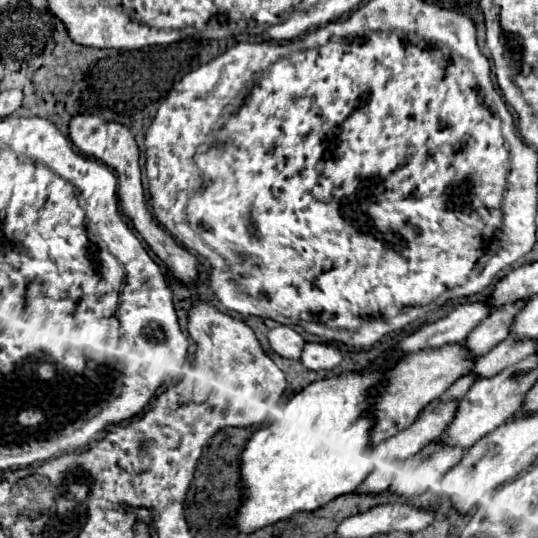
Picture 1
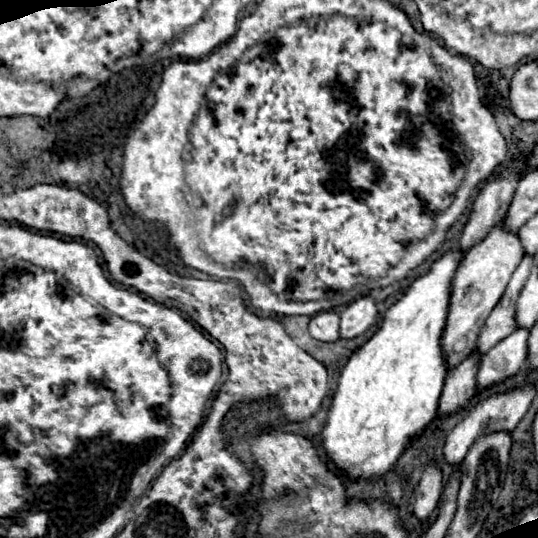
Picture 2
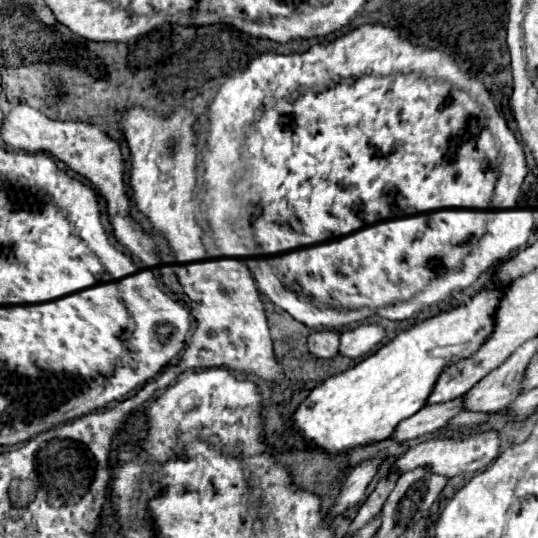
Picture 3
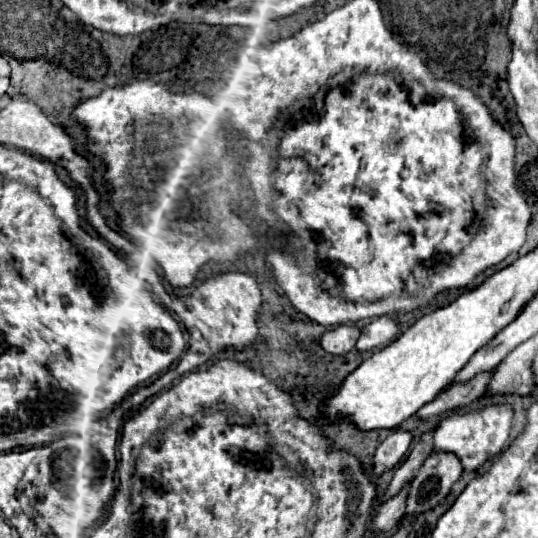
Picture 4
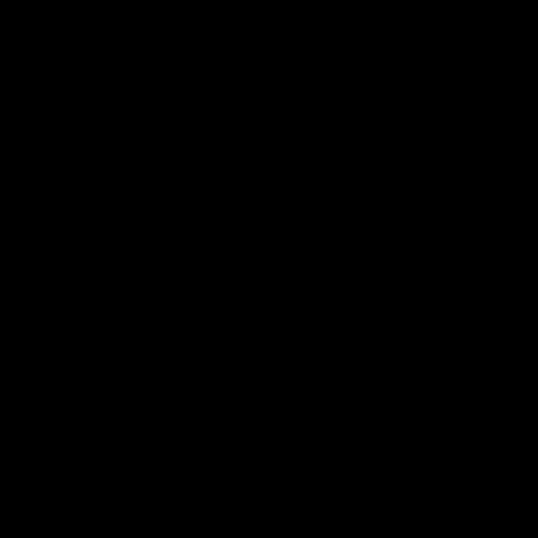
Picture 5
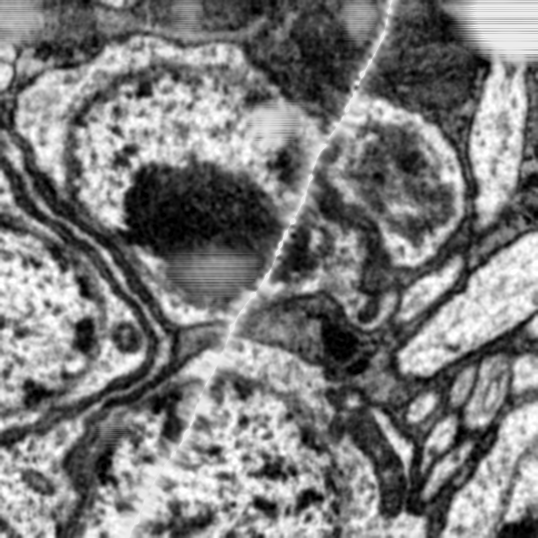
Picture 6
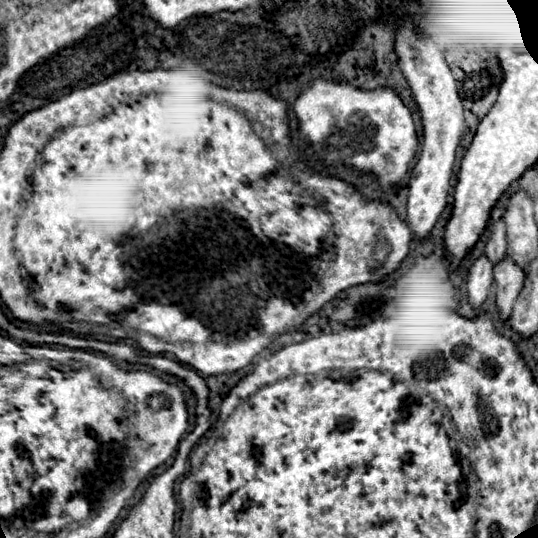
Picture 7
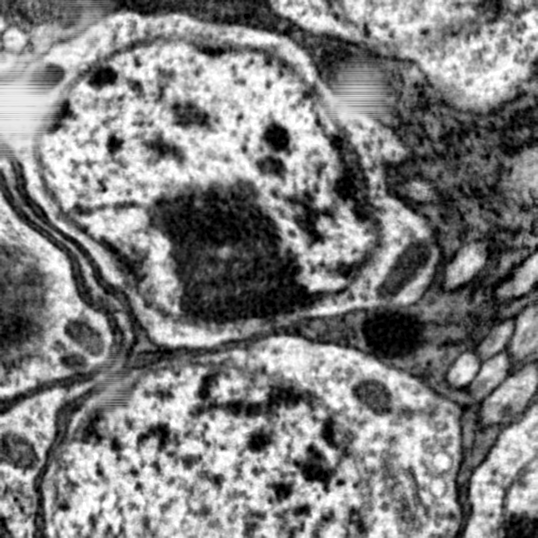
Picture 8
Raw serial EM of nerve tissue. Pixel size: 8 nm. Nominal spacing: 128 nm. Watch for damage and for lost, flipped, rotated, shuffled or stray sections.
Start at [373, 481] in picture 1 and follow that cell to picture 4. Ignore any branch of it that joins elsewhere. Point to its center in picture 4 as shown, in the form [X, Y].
[455, 396]

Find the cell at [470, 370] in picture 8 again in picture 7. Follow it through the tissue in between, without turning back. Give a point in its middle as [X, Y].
[482, 277]

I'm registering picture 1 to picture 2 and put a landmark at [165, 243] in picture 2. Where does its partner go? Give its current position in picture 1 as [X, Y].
[170, 199]

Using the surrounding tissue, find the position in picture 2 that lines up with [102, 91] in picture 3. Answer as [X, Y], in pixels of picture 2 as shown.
[45, 154]

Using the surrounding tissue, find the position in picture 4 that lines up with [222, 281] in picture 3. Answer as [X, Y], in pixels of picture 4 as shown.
[219, 289]

